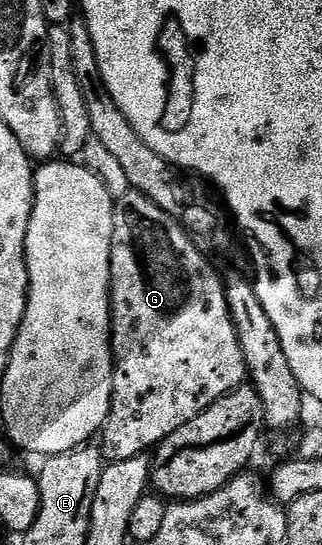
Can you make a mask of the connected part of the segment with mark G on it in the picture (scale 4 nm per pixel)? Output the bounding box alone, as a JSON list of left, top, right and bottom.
[102,189,245,463]

